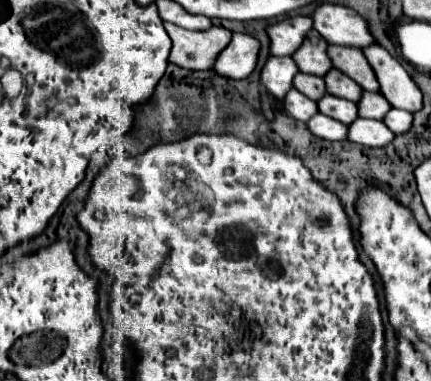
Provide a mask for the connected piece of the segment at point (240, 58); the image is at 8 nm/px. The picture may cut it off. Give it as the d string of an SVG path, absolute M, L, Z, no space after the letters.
M233 33L231 43L215 61L215 71L231 79L245 79L253 73L259 59L259 41L247 33Z

